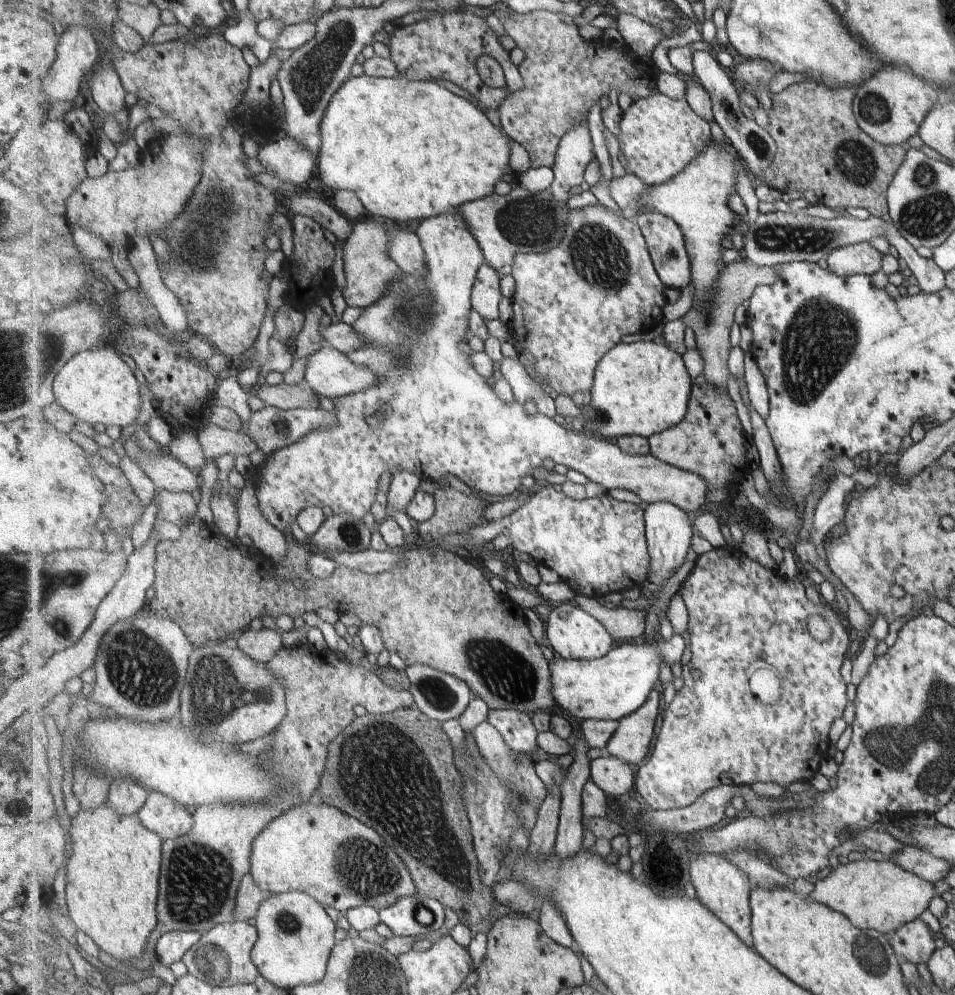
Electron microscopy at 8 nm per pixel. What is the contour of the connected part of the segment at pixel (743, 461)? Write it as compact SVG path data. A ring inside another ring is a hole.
M704 374L694 379L687 418L648 439L653 456L700 474L711 491L723 486L727 490L727 484L753 474L753 462L748 460L747 438L737 417L737 408L727 391L712 385Z

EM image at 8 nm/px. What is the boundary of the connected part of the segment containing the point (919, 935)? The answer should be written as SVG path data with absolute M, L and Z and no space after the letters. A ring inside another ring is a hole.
M915 918L887 935L890 936L893 952L902 961L916 965L926 963L935 950L931 934L927 925Z

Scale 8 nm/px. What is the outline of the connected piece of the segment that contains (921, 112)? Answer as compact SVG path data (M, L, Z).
M889 64L858 87L854 113L861 128L874 141L891 146L905 145L907 138L919 131L925 115L931 111L935 96L935 90L913 76L909 68Z

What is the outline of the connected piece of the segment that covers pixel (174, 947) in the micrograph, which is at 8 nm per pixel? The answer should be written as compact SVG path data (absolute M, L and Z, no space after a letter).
M173 931L164 934L156 944L156 953L164 968L179 960L183 961L202 935L199 931Z

